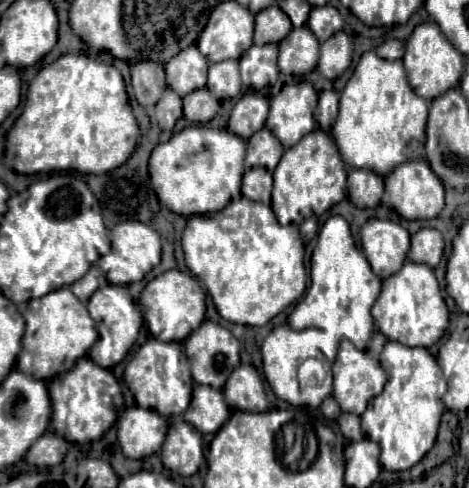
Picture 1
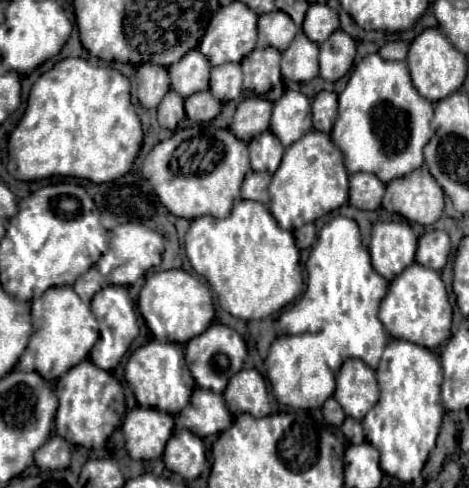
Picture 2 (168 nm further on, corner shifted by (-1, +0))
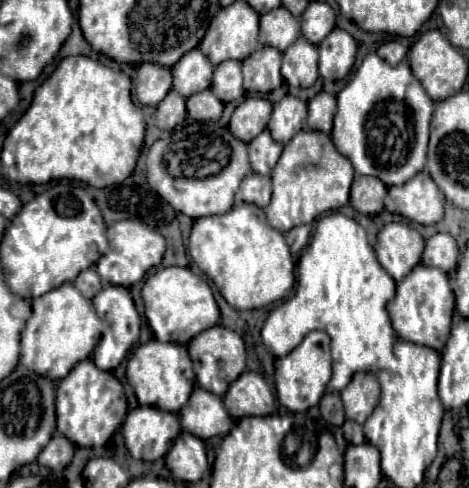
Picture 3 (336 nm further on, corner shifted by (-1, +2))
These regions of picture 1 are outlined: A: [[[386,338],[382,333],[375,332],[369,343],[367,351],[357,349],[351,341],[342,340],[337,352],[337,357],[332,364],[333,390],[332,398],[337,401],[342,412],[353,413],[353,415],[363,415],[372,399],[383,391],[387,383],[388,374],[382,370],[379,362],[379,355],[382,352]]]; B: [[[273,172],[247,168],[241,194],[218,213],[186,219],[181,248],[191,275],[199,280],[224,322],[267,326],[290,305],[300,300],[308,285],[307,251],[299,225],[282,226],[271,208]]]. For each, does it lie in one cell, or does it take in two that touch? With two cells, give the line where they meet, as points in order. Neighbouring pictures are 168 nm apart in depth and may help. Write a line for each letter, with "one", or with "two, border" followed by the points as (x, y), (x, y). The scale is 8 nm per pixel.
A: one
B: two, border (240, 195), (255, 201), (270, 205)

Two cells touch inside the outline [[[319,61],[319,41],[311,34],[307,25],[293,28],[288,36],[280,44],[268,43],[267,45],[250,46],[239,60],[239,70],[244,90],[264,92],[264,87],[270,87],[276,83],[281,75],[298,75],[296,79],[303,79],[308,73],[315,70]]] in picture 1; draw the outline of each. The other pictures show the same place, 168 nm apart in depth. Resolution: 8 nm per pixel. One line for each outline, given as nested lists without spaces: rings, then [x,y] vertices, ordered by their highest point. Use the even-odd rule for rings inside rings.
[[[307,25],[303,27],[293,28],[290,30],[288,36],[284,38],[279,44],[279,56],[277,59],[277,65],[279,67],[280,75],[298,75],[294,77],[296,79],[303,79],[308,73],[315,70],[319,61],[319,41],[315,38],[314,34],[311,34]]]
[[[279,44],[250,46],[239,60],[239,70],[244,90],[264,92],[264,87],[270,87],[281,78],[277,59]]]

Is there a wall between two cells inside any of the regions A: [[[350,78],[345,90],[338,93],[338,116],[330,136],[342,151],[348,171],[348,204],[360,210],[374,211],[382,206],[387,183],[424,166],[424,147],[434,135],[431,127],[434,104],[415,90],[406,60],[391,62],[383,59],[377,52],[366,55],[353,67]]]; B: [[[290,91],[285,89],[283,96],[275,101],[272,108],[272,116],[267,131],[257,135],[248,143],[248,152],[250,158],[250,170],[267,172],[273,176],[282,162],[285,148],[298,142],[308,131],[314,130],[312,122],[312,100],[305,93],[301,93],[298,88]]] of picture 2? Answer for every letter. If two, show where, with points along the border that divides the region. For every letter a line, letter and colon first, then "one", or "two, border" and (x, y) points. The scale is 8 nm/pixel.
A: two, border (348, 174), (360, 171), (372, 173), (385, 184)
B: two, border (268, 130), (277, 138), (285, 147)

